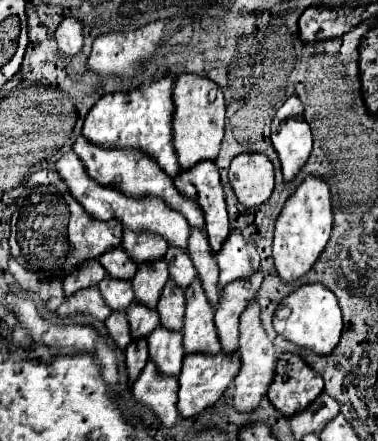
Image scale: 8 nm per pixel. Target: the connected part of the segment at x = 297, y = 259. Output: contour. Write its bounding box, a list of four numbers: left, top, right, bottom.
[273,176,333,282]

